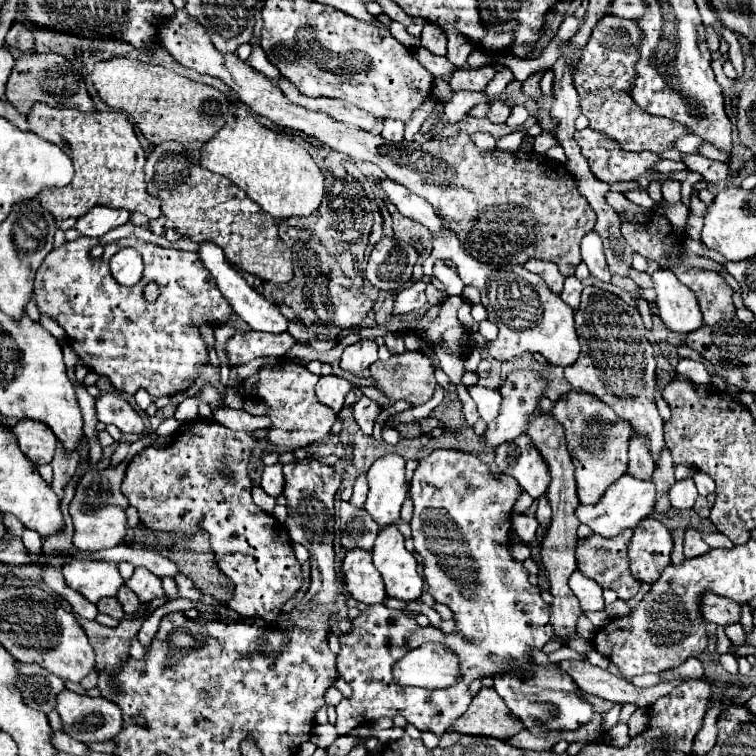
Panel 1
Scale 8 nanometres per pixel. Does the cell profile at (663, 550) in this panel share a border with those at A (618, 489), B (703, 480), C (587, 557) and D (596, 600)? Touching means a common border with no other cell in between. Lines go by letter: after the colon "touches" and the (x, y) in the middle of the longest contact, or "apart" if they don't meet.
A: touches (640, 521)
B: apart
C: touches (629, 560)
D: apart

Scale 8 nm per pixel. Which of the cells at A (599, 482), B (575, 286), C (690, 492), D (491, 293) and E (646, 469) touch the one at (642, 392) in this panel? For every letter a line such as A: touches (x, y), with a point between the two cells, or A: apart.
A: touches (609, 407)
B: touches (580, 299)
C: apart
D: touches (578, 341)
E: touches (648, 447)

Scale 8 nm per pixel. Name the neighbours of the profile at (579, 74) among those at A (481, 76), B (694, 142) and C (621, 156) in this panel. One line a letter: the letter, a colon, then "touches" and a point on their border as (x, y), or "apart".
A: apart
B: touches (679, 137)
C: touches (618, 142)

